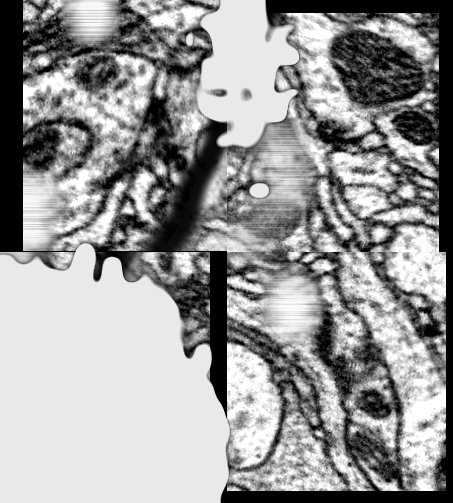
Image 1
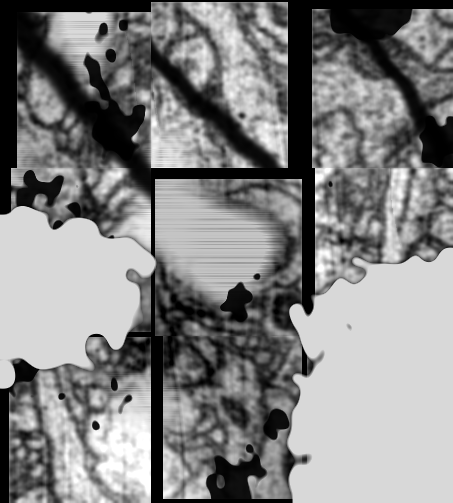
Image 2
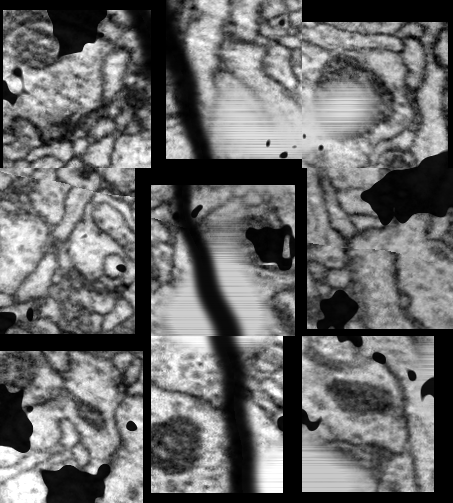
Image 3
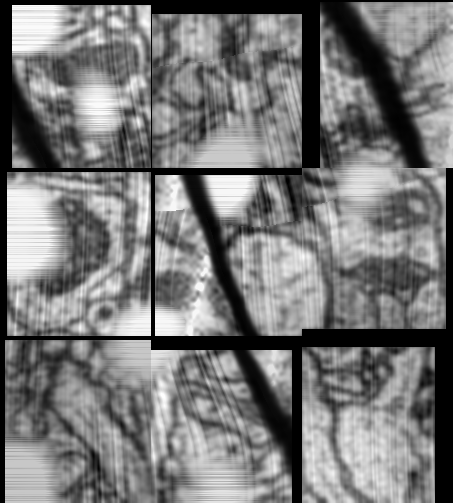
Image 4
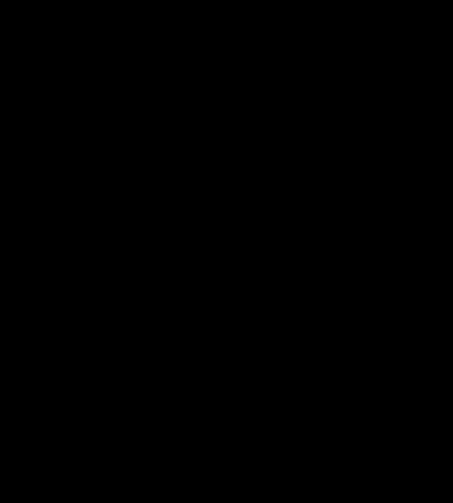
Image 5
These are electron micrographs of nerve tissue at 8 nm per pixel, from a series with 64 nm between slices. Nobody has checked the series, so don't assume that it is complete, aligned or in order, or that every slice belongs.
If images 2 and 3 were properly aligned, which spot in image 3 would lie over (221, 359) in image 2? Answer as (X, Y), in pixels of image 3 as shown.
(82, 373)

